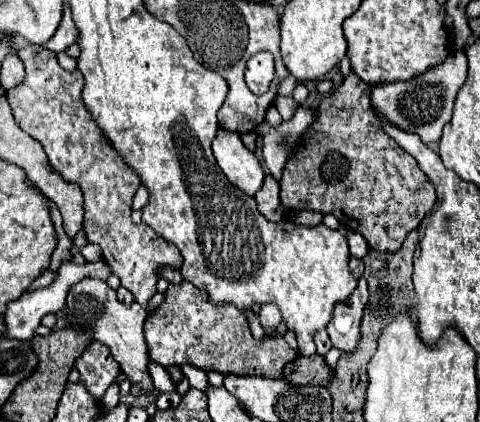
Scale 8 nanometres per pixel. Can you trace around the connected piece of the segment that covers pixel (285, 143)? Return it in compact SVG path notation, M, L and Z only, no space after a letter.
M298 108L292 120L282 122L276 128L270 128L264 122L256 130L258 134L262 134L262 152L264 152L266 166L276 180L280 180L282 168L288 156L292 154L292 148L300 142L300 136L310 122L312 122L312 112L308 108Z

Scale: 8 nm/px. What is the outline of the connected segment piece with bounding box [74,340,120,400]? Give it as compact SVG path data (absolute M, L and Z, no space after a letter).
M92 340L84 348L82 356L74 362L74 368L80 372L80 380L96 400L104 396L108 386L114 384L120 374L120 368L110 356L108 348L104 344L98 344L96 340Z

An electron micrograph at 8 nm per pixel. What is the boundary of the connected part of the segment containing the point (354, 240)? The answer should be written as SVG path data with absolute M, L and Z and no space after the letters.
M348 230L348 232L346 232L346 238L348 238L350 254L352 254L352 256L356 256L356 258L364 258L364 256L366 256L366 252L368 252L368 244L366 244L364 236L360 236L358 232Z

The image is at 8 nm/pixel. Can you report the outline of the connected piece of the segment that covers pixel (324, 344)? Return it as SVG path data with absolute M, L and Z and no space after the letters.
M322 330L318 336L314 336L314 342L316 342L316 354L320 354L320 356L324 356L332 348L326 330Z

